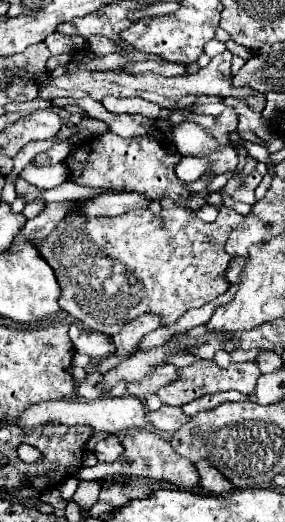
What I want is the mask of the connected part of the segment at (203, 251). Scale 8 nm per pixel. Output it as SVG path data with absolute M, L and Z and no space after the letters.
M162 200L162 206L162 214L152 214L150 210L126 212L116 218L84 218L80 214L70 214L44 242L36 244L62 286L60 306L86 324L88 330L116 336L116 332L120 332L128 320L140 316L140 312L152 312L162 318L162 324L172 324L186 310L200 308L228 292L230 282L224 272L232 256L224 252L224 244L230 230L238 226L244 216L222 206L216 222L206 224L192 210L182 210L172 204L172 200Z

